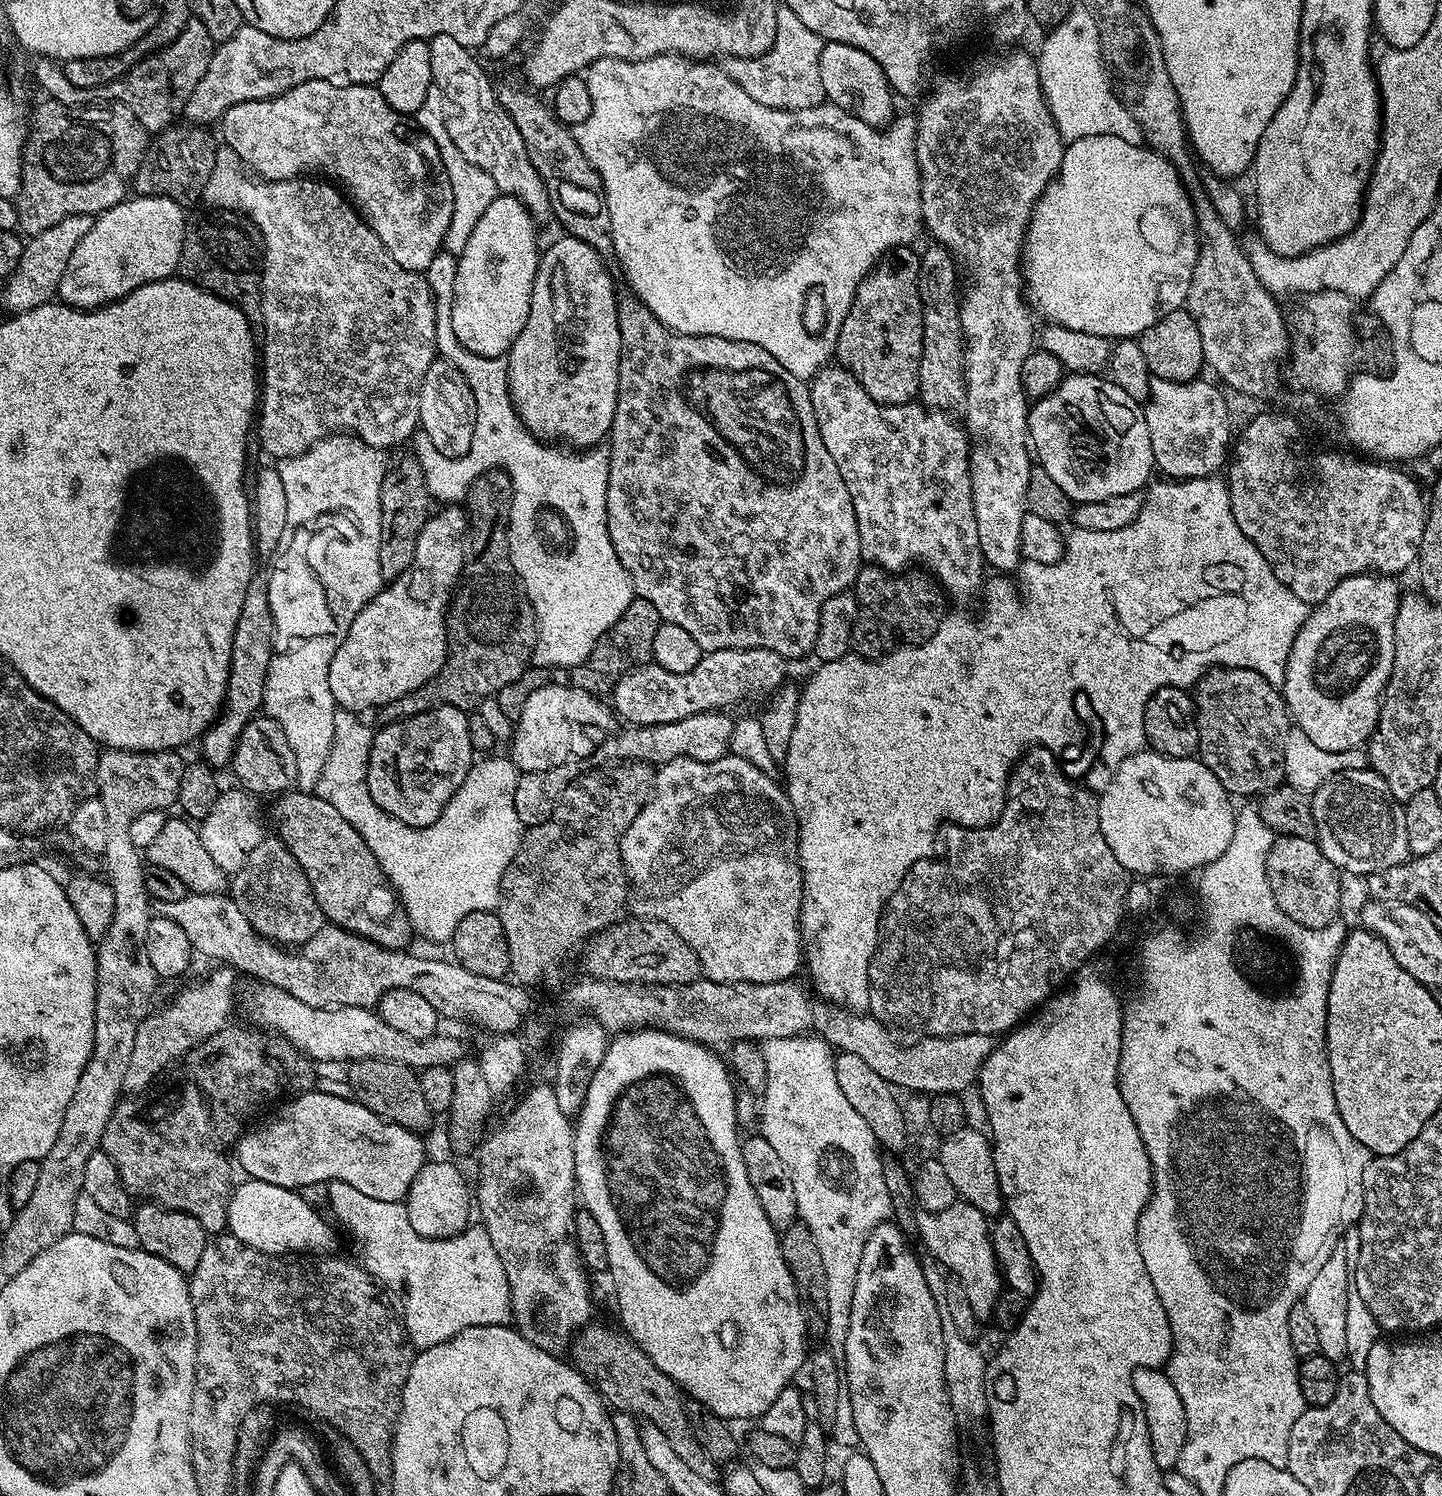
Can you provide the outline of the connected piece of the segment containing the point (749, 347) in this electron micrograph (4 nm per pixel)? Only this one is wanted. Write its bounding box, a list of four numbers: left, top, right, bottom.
[606,294,862,662]

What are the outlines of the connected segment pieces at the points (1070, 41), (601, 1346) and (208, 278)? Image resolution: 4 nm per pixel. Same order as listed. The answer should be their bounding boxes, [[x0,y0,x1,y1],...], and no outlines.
[[1038,6,1141,142],[570,1322,718,1480],[178,211,264,326]]

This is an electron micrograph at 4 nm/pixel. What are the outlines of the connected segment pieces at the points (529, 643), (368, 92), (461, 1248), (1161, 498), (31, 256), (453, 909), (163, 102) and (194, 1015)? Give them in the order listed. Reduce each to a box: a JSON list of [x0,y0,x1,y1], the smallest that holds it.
[[379,468,538,724],[222,80,454,273],[327,1180,512,1350],[782,474,1310,1014],[4,216,92,313],[315,710,522,941],[102,18,217,132],[124,966,238,1094]]

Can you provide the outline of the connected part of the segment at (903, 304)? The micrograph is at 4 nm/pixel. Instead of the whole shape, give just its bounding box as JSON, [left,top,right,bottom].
[834,246,922,404]

